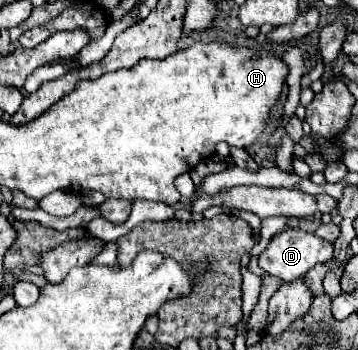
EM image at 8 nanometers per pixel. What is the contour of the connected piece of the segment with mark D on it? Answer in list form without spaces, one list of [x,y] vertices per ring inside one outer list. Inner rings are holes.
[[[285,229],[283,233],[275,235],[267,247],[267,251],[259,257],[259,267],[273,275],[279,277],[281,281],[289,283],[289,281],[297,281],[301,279],[311,267],[315,267],[317,263],[327,263],[333,259],[333,245],[329,241],[319,239],[315,233],[303,231],[303,229]]]

